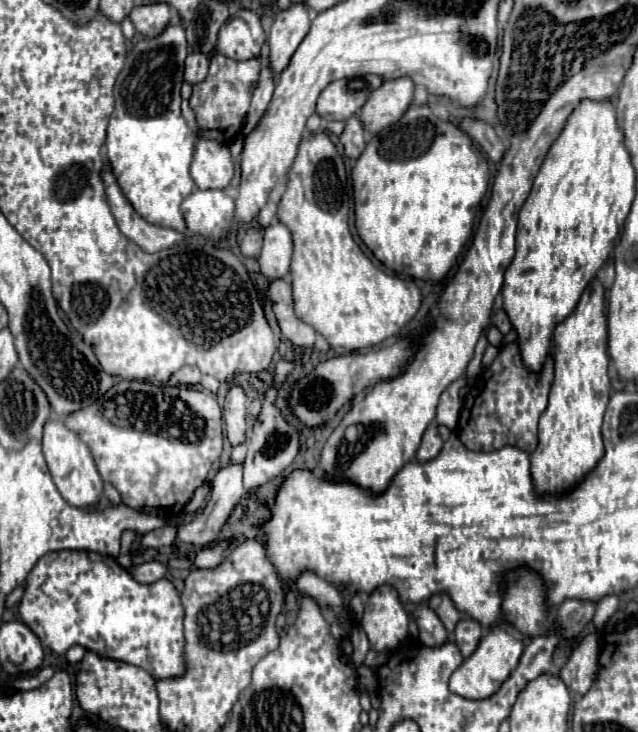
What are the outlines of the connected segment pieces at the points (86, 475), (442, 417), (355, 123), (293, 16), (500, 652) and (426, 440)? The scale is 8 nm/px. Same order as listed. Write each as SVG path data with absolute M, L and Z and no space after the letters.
M51 419L45 425L43 453L47 459L49 471L53 475L53 481L57 485L59 493L63 495L63 499L67 499L67 503L71 503L73 507L89 507L89 505L99 503L99 499L103 497L103 481L93 463L93 455L91 455L89 447L73 431L69 431L63 425L63 421Z
M465 377L453 382L453 385L441 395L439 407L437 407L437 423L449 427L451 431L457 427L459 421L459 411L461 411L461 399L459 399L460 389L468 386Z
M351 117L347 119L347 127L341 135L341 143L345 147L345 155L349 159L357 159L361 153L363 153L363 147L365 147L365 131L363 131L363 125L357 117Z
M293 3L291 7L275 15L269 31L269 39L267 39L269 65L275 73L281 73L287 67L291 55L305 39L309 25L311 25L311 19L305 3Z
M493 625L479 641L479 647L473 651L471 657L463 661L463 665L451 675L449 689L465 699L487 699L491 697L501 683L509 677L509 673L517 667L519 657L523 653L523 641L517 639L513 633L507 633L503 625Z
M431 423L427 427L423 439L421 439L419 449L417 449L417 459L419 461L431 461L441 451L441 447L443 447L443 441L441 441L441 437L437 433L437 423Z

